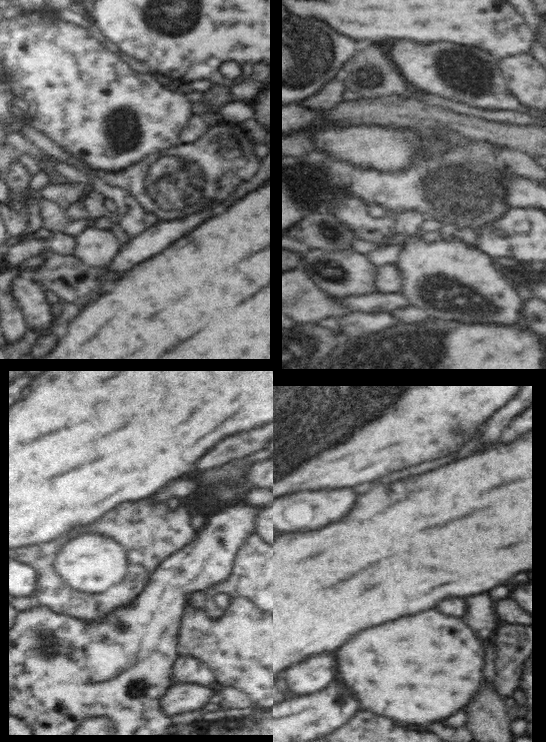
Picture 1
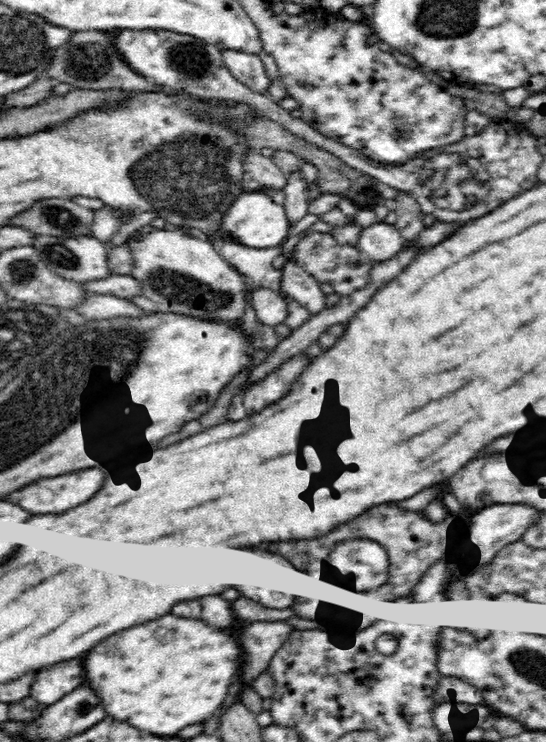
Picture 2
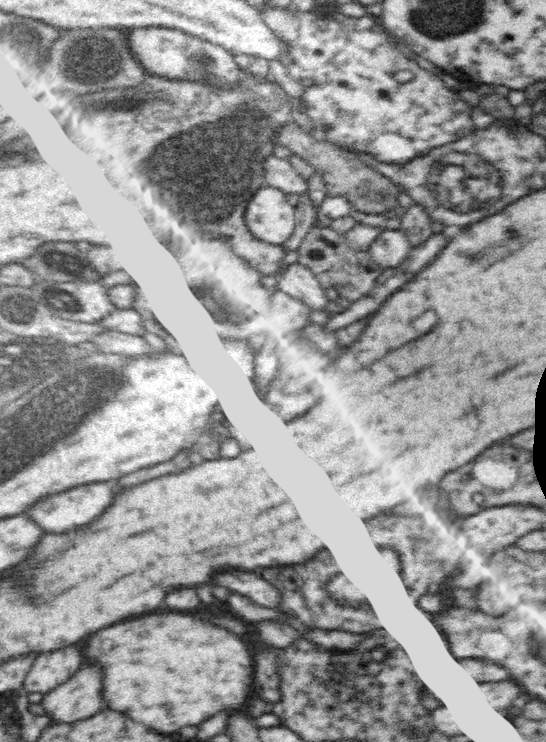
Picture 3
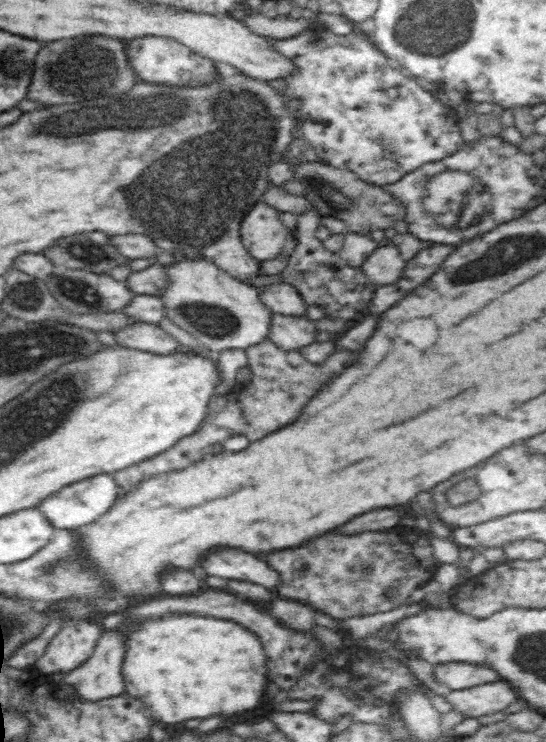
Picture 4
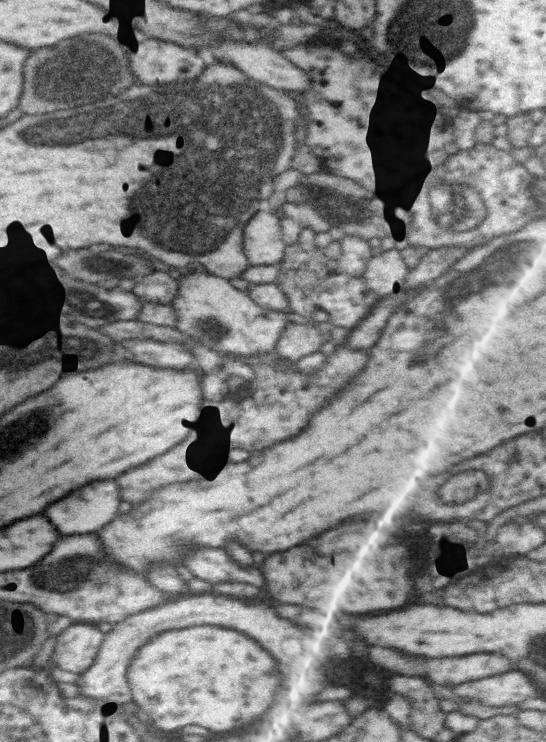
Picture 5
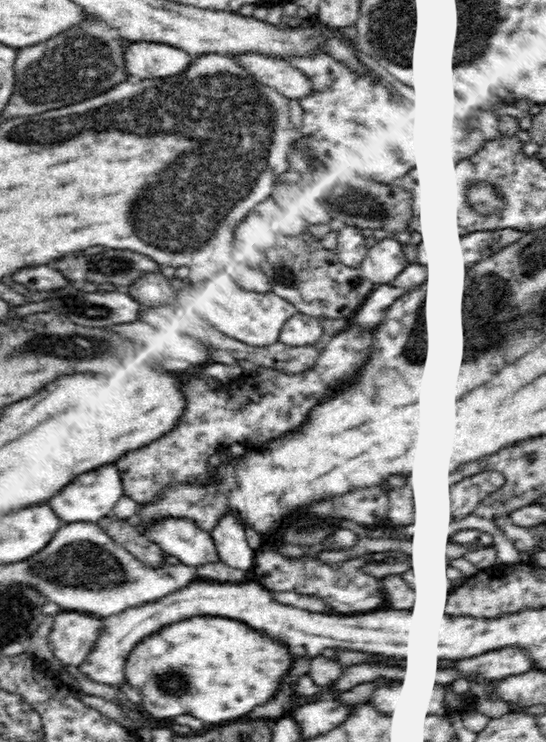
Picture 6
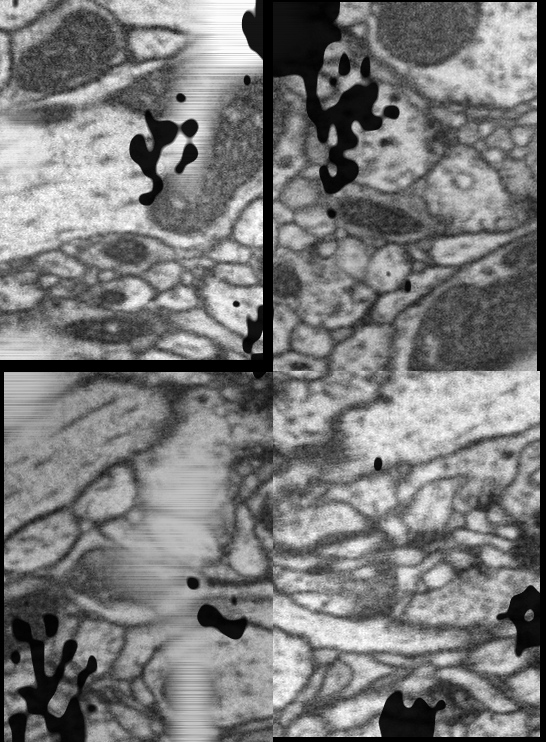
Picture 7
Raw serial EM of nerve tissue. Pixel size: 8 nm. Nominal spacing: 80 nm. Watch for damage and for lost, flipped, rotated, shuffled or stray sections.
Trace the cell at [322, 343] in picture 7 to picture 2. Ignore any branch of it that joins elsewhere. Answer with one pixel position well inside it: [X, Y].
[271, 309]

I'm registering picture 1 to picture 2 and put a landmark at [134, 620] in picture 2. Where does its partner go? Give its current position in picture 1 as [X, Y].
[395, 614]

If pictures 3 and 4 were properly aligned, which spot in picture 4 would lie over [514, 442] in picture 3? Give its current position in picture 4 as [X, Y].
[517, 449]

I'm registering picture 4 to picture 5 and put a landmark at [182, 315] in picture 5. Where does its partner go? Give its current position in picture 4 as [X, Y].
[185, 309]

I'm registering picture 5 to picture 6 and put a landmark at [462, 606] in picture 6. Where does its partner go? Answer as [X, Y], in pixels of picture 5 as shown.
[449, 605]

